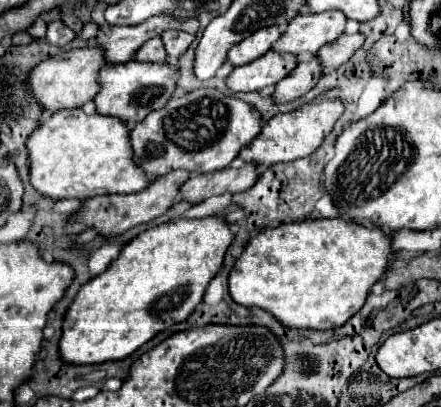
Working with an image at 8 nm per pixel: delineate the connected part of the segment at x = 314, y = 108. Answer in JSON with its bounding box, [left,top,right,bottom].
[238,96,344,164]

